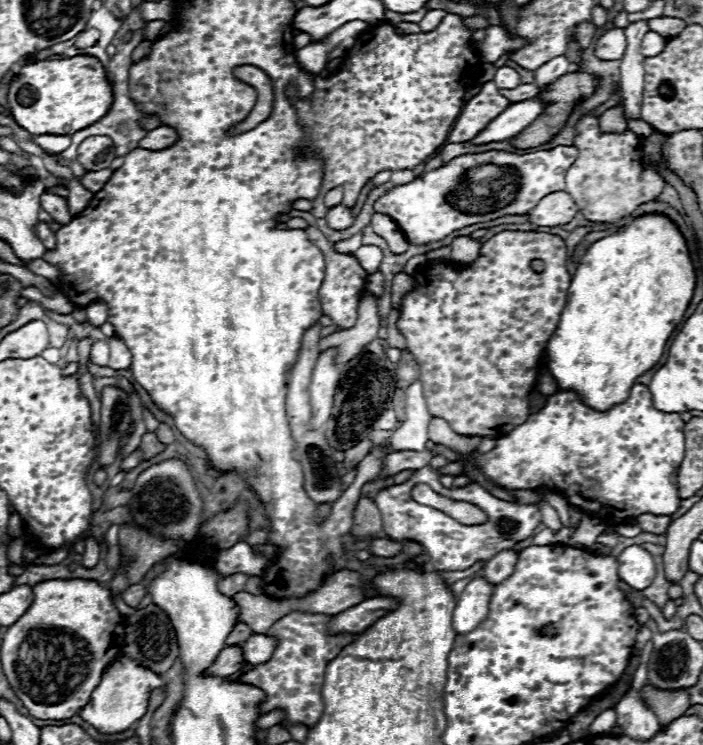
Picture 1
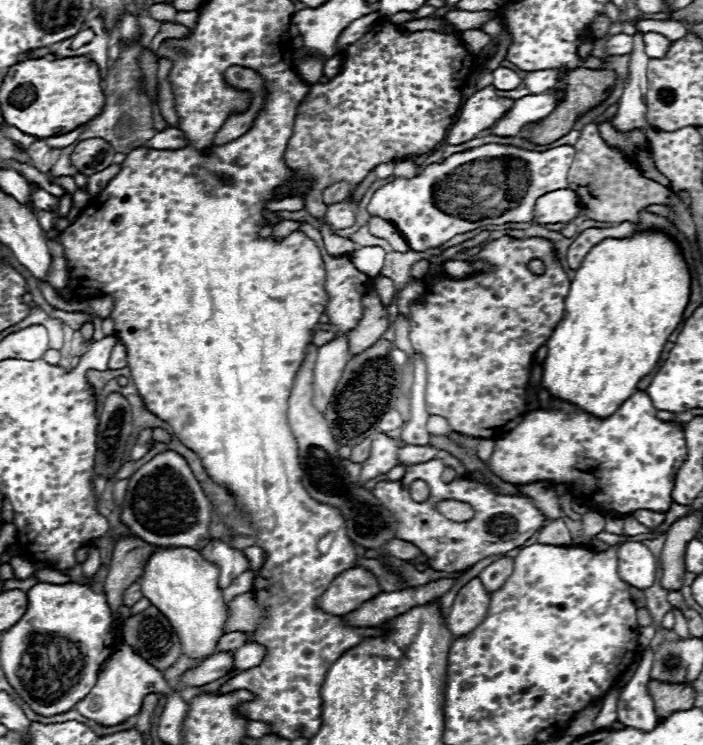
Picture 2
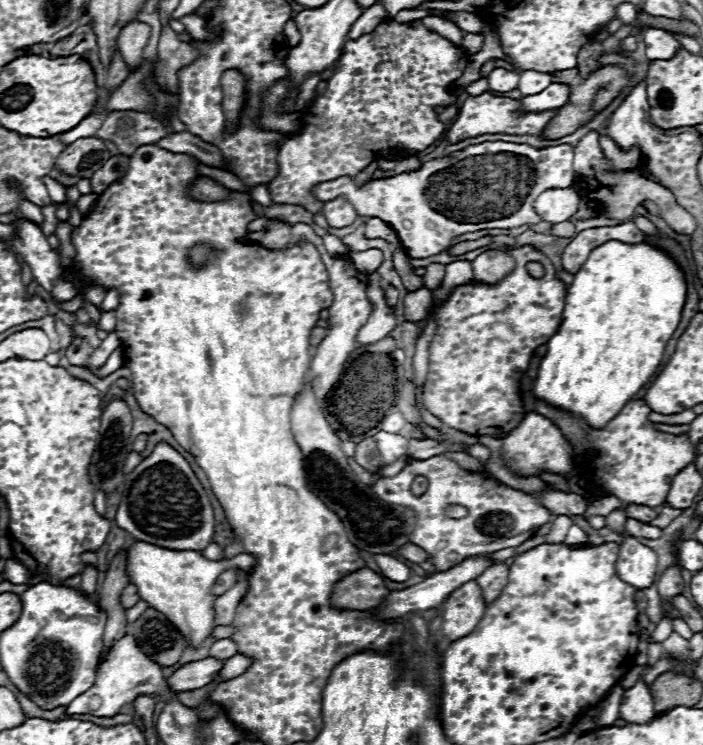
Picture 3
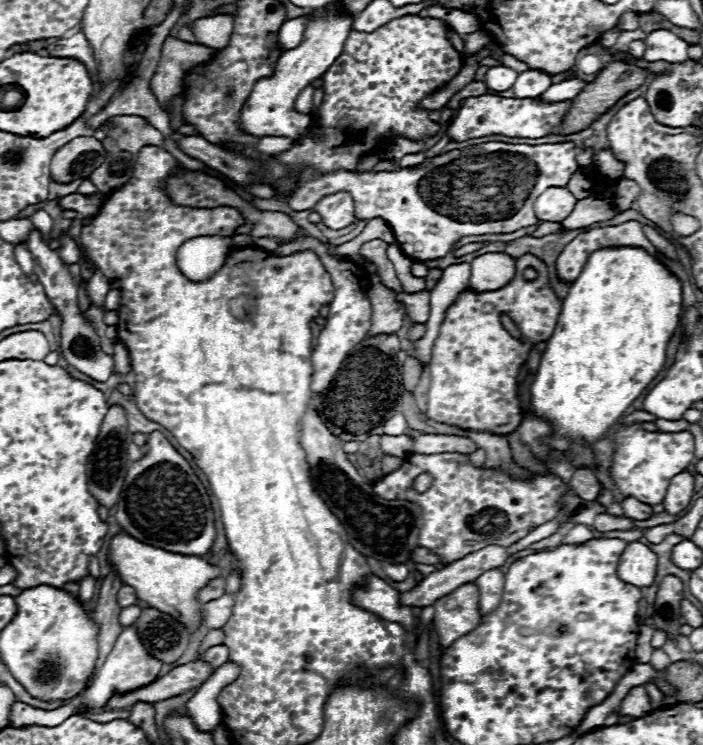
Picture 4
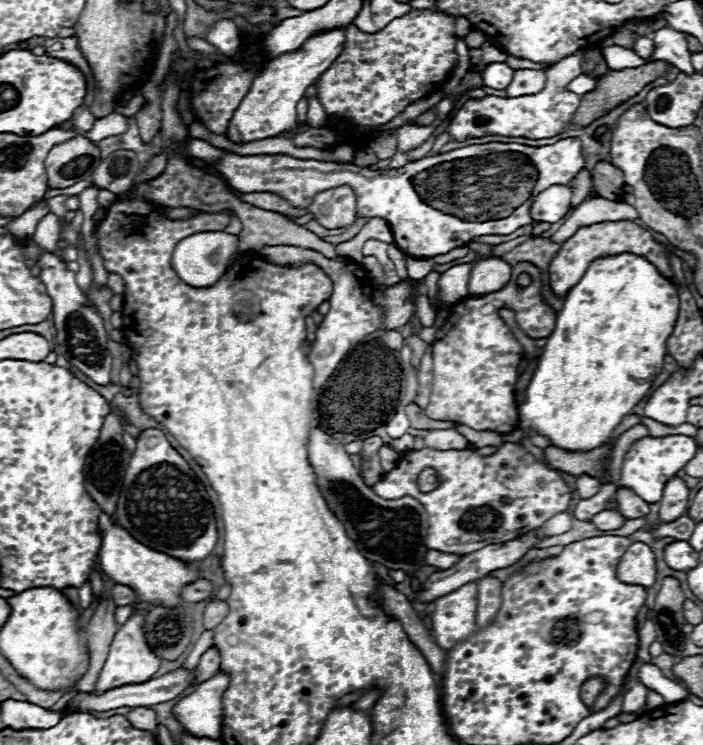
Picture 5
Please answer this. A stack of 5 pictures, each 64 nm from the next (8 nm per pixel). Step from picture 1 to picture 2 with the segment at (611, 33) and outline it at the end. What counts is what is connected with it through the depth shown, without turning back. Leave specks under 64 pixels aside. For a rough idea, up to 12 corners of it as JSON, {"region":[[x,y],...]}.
{"region":[[628,34],[608,38],[610,56],[622,56],[632,50]]}

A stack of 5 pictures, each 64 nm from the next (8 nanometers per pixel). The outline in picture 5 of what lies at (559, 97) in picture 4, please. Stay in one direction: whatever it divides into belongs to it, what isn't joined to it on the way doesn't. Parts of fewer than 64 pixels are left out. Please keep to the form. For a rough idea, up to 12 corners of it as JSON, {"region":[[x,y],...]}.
{"region":[[580,74],[568,82],[568,90],[574,94],[590,92],[598,78]]}

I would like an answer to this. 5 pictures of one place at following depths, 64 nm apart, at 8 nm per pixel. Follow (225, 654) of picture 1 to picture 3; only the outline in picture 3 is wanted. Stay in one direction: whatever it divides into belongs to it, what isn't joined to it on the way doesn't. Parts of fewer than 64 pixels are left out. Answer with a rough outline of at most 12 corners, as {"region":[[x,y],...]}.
{"region":[[226,660],[190,662],[166,682],[174,692],[216,680]]}

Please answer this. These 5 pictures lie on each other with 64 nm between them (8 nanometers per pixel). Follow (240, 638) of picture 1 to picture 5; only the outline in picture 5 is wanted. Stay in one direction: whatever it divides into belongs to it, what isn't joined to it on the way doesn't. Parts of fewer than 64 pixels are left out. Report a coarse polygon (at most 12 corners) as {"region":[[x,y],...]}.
{"region":[[216,648],[204,652],[198,662],[196,684],[206,682],[220,668]]}

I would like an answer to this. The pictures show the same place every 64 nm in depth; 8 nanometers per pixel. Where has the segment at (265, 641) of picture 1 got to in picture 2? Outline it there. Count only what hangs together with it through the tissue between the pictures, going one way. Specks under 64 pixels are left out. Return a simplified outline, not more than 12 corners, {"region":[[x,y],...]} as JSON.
{"region":[[258,642],[240,646],[234,672],[258,666],[266,648]]}

